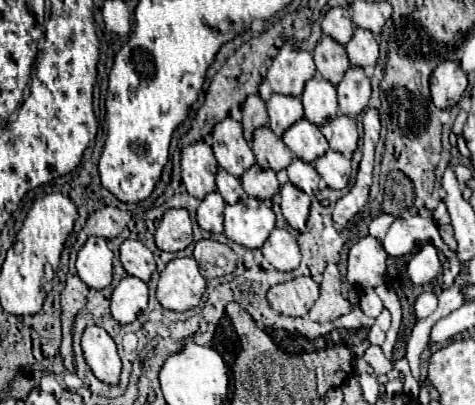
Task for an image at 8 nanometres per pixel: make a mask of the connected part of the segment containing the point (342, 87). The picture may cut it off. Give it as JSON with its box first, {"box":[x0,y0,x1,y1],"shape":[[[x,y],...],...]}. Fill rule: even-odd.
{"box":[336,66,370,118],"shape":[[[350,66],[340,84],[336,86],[338,90],[338,110],[340,114],[356,118],[368,104],[370,100],[370,80],[360,66]]]}

